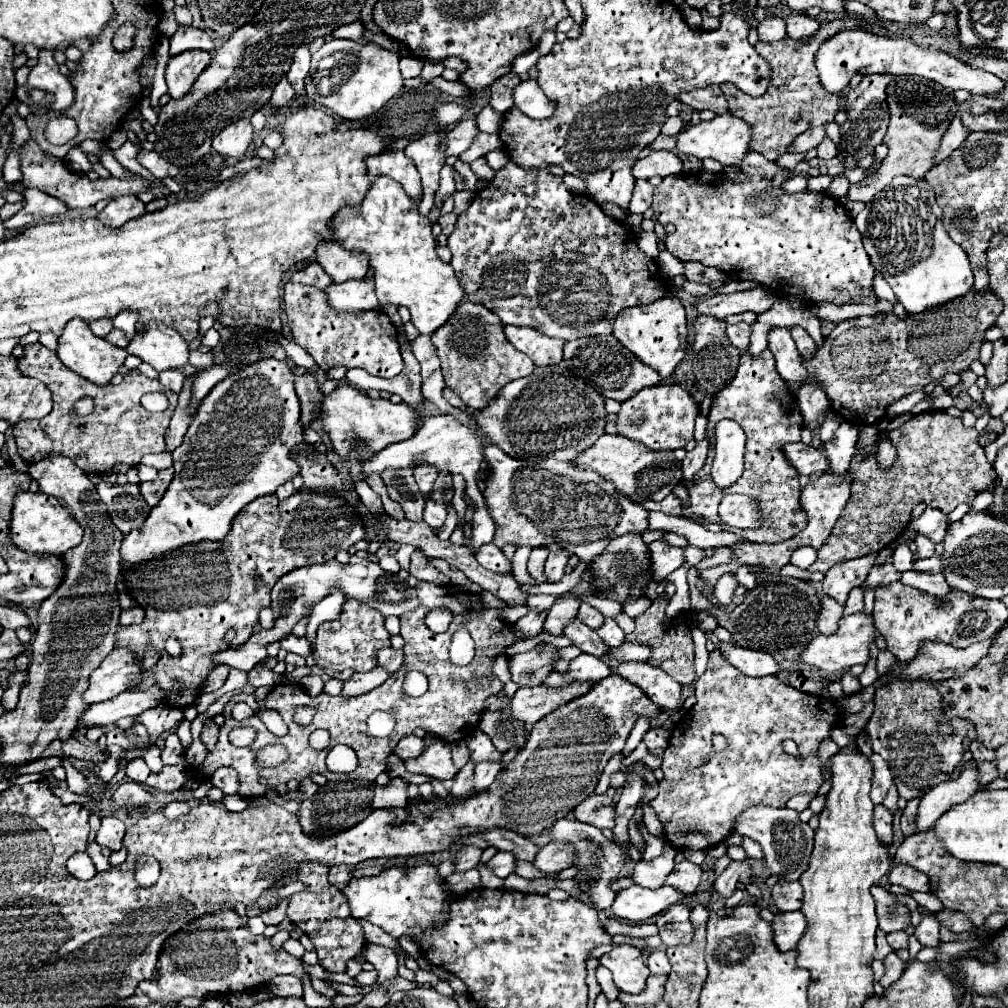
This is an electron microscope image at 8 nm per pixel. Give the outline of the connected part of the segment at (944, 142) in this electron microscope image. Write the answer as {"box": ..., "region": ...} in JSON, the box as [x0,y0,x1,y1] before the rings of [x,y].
{"box":[933,116,969,166],"region":[[[955,116],[951,120],[945,136],[941,138],[941,144],[937,148],[937,156],[933,156],[933,166],[937,166],[937,162],[941,162],[941,160],[947,160],[953,154],[953,150],[961,146],[961,142],[967,138],[967,134],[969,134],[969,130],[963,128],[959,116]]]}

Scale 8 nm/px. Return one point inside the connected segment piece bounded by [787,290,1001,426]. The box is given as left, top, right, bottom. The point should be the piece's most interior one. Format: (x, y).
(865, 364)

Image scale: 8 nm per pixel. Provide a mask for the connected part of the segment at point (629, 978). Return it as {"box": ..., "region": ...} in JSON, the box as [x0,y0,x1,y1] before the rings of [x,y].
{"box":[599,944,649,994],"region":[[[615,944],[599,958],[599,964],[613,972],[613,982],[621,992],[637,994],[645,988],[649,968],[643,962],[643,952],[633,944]]]}

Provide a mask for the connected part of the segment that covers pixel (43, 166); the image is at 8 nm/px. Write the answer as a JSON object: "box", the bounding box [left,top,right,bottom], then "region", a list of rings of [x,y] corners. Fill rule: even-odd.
{"box":[17,138,151,208],"region":[[[29,138],[21,146],[19,160],[21,160],[23,178],[17,184],[21,184],[25,190],[27,188],[37,188],[37,190],[61,200],[69,208],[89,208],[89,206],[95,206],[99,200],[115,198],[115,196],[121,196],[121,194],[139,194],[139,192],[149,190],[149,186],[151,186],[151,180],[145,180],[145,178],[133,178],[133,180],[117,180],[117,178],[101,180],[99,178],[99,180],[91,182],[87,176],[79,176],[75,172],[69,172],[59,158],[47,158],[33,138]]]}

